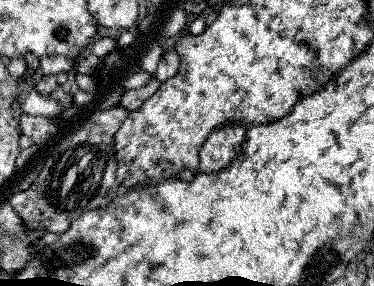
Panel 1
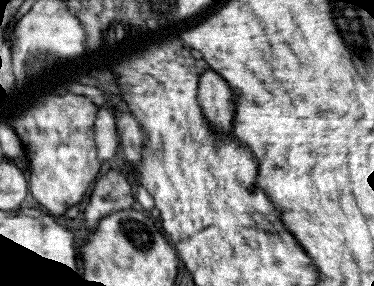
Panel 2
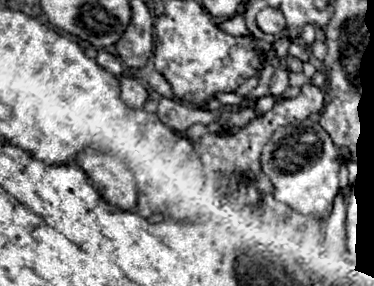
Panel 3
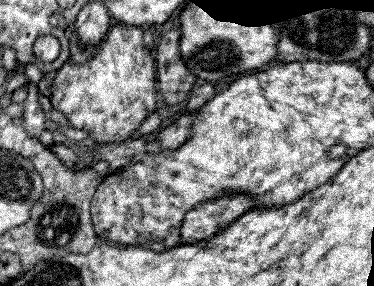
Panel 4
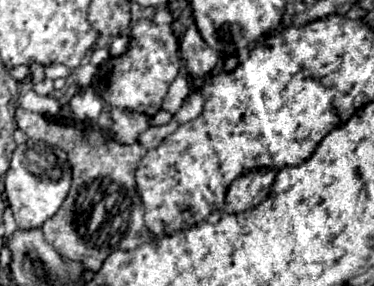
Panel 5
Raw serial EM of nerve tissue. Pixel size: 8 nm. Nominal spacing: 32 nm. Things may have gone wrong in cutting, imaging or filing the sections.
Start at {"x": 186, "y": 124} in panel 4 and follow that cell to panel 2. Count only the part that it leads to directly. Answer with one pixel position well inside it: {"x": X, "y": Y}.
{"x": 129, "y": 131}

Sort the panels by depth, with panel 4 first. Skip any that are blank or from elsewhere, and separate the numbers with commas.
4, 3, 2, 1, 5

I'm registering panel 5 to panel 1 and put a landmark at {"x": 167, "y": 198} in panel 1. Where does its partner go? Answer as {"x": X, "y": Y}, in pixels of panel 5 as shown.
{"x": 194, "y": 241}

